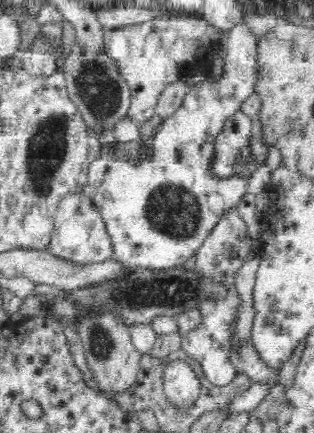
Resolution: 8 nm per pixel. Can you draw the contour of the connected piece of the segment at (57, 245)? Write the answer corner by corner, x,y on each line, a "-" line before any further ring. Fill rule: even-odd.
82,192
61,199
62,204
56,211
53,237
48,246
56,256
79,262
100,262
110,257
111,242
105,231
105,222
94,208
93,202

